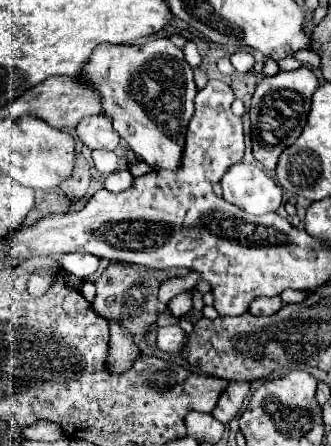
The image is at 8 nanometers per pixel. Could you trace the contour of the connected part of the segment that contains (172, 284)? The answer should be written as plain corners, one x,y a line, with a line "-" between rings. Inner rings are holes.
191,271
186,276
166,280
166,282
160,286
160,294
158,294
160,302
168,304
168,302
170,302
174,296
178,296
178,294
182,294
182,292
192,290
200,278
200,274

